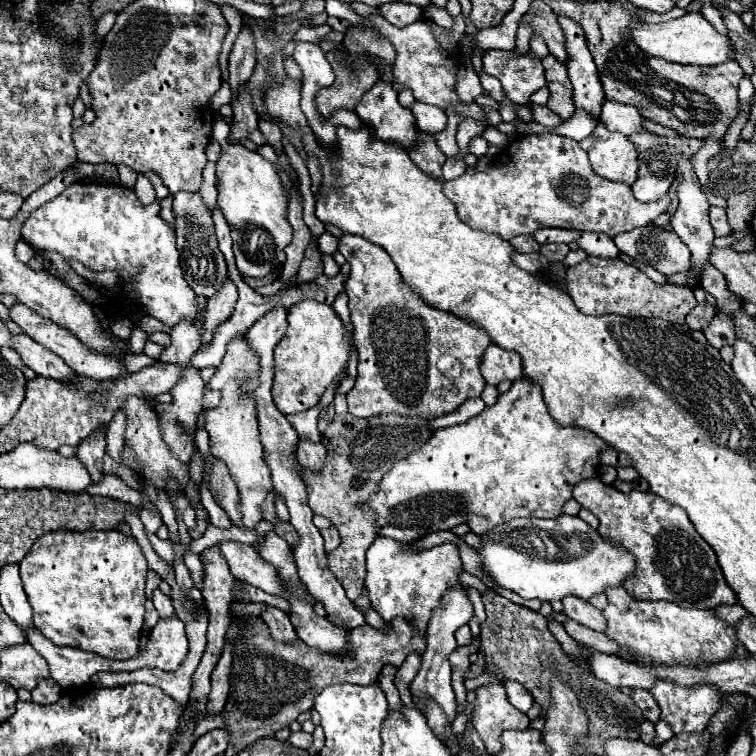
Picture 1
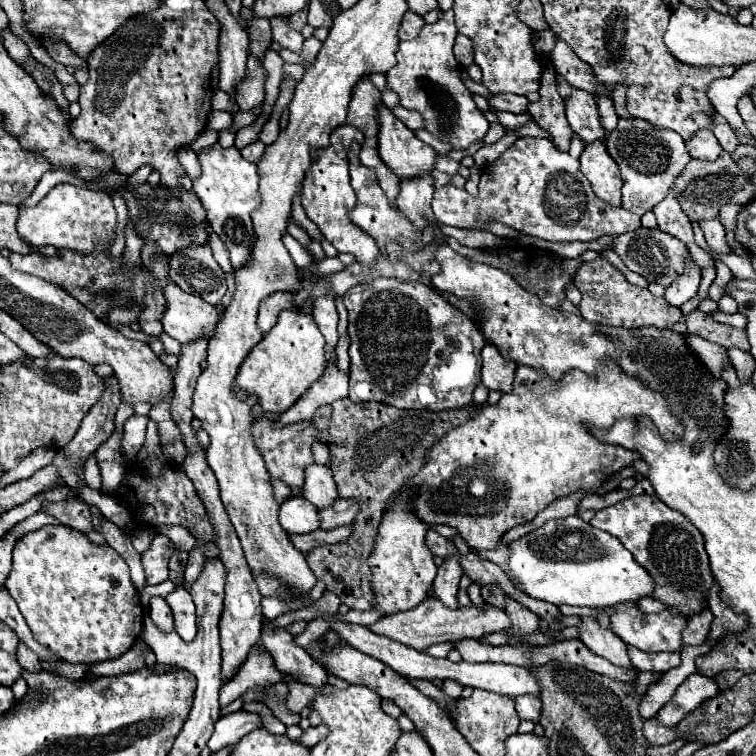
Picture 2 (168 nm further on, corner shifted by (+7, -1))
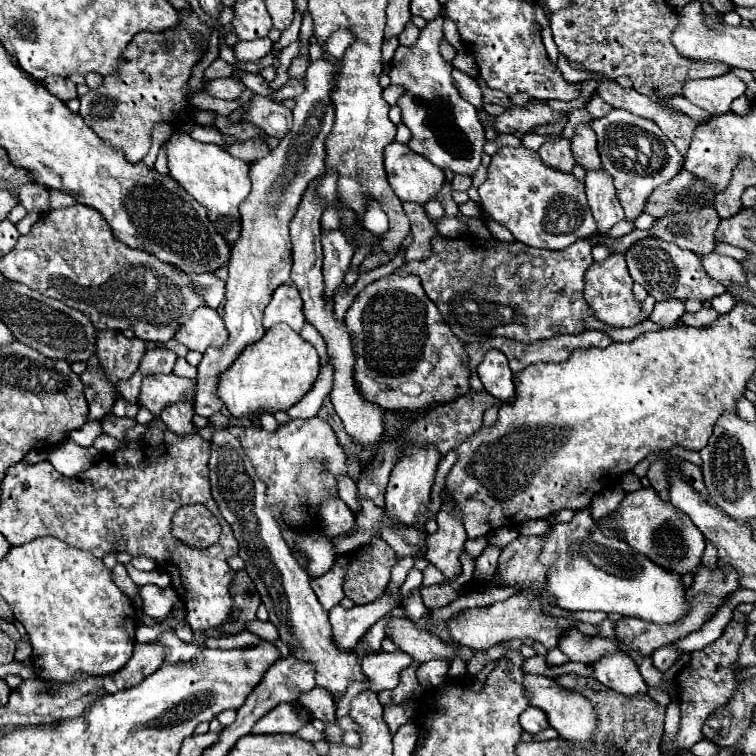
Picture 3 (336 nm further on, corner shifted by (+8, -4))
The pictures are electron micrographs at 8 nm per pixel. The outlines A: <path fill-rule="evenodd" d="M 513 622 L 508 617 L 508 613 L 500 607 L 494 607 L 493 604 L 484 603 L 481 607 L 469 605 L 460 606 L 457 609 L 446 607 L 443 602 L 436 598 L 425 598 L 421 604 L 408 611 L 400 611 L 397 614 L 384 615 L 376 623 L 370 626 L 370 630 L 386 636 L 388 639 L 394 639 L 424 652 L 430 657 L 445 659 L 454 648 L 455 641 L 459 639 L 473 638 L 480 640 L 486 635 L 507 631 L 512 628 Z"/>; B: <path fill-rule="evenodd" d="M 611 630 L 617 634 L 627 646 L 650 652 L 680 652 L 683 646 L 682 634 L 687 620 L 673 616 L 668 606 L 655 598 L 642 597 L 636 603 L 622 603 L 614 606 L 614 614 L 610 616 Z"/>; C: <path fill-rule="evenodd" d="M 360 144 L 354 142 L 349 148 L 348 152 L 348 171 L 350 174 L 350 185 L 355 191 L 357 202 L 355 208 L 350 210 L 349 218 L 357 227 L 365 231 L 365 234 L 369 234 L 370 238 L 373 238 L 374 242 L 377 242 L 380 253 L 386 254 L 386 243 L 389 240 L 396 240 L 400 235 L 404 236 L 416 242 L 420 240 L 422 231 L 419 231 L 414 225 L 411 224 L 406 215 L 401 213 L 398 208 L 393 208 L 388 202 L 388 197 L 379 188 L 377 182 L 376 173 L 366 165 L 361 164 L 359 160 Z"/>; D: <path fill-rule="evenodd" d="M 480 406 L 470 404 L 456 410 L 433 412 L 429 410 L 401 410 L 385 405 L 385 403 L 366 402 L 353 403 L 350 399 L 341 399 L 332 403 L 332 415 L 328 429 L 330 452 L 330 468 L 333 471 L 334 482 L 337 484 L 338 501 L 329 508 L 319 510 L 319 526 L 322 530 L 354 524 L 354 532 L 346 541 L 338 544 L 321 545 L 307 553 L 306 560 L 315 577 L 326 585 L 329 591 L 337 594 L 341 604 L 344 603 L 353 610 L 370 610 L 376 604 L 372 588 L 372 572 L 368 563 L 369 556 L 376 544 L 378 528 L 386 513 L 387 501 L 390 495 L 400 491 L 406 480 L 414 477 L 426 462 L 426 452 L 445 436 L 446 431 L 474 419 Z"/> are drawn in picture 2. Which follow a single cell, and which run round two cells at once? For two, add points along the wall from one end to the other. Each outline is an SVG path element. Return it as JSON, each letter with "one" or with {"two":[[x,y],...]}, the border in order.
{"A":{"two":[[454,642],[452,640],[435,642],[427,646],[423,651]]},"B":{"two":[[637,604],[636,606],[645,613],[655,613],[665,608],[667,609]]},"C":"one","D":{"two":[[338,498],[351,497],[356,502],[359,510],[353,522]]}}

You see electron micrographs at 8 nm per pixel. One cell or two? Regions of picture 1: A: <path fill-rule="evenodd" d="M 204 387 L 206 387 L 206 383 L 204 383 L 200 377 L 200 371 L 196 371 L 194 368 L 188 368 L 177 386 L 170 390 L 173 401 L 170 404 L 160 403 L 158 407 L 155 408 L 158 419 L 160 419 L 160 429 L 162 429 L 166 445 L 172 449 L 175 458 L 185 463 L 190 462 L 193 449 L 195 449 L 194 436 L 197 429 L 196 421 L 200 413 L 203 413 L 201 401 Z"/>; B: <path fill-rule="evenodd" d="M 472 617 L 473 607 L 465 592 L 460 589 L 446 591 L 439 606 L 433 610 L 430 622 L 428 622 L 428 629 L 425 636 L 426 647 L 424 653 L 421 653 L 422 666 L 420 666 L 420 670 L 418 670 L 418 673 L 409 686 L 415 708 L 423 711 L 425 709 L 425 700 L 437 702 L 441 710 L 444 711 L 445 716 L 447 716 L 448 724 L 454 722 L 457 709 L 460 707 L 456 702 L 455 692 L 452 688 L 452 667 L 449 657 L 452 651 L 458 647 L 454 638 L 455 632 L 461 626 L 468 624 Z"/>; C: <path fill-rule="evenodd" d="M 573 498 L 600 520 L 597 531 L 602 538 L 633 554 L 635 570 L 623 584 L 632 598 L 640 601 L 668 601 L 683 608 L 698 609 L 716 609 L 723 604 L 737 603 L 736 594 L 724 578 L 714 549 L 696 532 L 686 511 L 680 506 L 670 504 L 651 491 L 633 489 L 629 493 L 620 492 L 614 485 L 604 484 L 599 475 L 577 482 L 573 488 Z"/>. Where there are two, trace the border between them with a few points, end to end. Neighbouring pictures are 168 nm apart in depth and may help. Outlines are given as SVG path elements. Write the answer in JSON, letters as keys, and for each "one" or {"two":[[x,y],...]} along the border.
{"A":"one","B":"one","C":"one"}

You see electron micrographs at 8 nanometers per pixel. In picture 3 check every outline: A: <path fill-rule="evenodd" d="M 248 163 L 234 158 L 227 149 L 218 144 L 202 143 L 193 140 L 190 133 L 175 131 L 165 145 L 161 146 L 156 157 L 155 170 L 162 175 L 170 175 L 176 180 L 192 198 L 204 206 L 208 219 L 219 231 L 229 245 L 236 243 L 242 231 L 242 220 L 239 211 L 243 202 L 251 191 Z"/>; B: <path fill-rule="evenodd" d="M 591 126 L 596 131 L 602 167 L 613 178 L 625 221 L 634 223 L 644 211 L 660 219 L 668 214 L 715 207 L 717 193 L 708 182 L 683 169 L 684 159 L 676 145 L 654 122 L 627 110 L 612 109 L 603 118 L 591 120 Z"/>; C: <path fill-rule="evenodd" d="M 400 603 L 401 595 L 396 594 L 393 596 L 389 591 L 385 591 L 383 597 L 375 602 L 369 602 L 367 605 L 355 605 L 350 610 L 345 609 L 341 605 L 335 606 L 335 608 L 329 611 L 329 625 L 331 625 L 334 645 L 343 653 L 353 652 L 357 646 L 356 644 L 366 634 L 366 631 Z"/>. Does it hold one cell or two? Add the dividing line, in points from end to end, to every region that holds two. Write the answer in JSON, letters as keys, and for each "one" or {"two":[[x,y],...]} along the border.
{"A":{"two":[[165,145],[167,160],[169,174]]},"B":{"two":[[683,169],[669,181],[662,184],[648,198],[645,210]]},"C":"one"}

